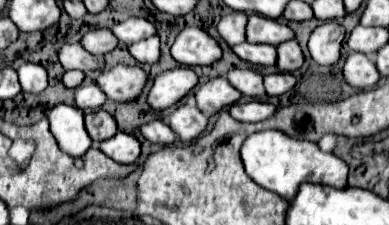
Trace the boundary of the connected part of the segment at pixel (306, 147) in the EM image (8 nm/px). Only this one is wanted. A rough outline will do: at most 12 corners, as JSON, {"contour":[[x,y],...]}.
{"contour":[[278,130],[248,136],[246,174],[292,200],[300,184],[346,188],[348,166]]}

